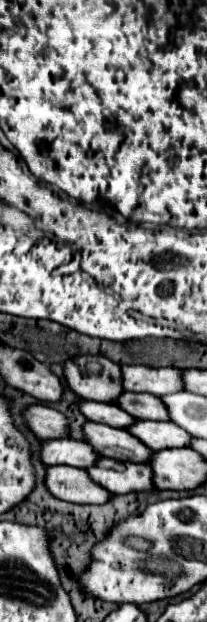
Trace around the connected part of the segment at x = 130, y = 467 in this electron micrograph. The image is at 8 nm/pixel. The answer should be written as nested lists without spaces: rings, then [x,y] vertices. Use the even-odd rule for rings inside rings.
[[[100,458],[96,466],[88,468],[88,474],[106,490],[112,490],[112,494],[144,492],[144,490],[154,488],[152,470],[148,470],[148,464]]]

